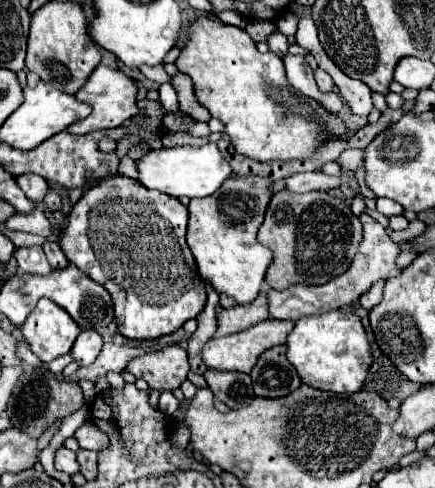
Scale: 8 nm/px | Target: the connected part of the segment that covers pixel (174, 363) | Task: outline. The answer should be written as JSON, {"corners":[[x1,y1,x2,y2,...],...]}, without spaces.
{"corners":[[170,345,162,351,146,353,132,359,126,371,130,371,138,379,144,379,150,389,174,391,182,385,190,371,188,353,182,345]]}

